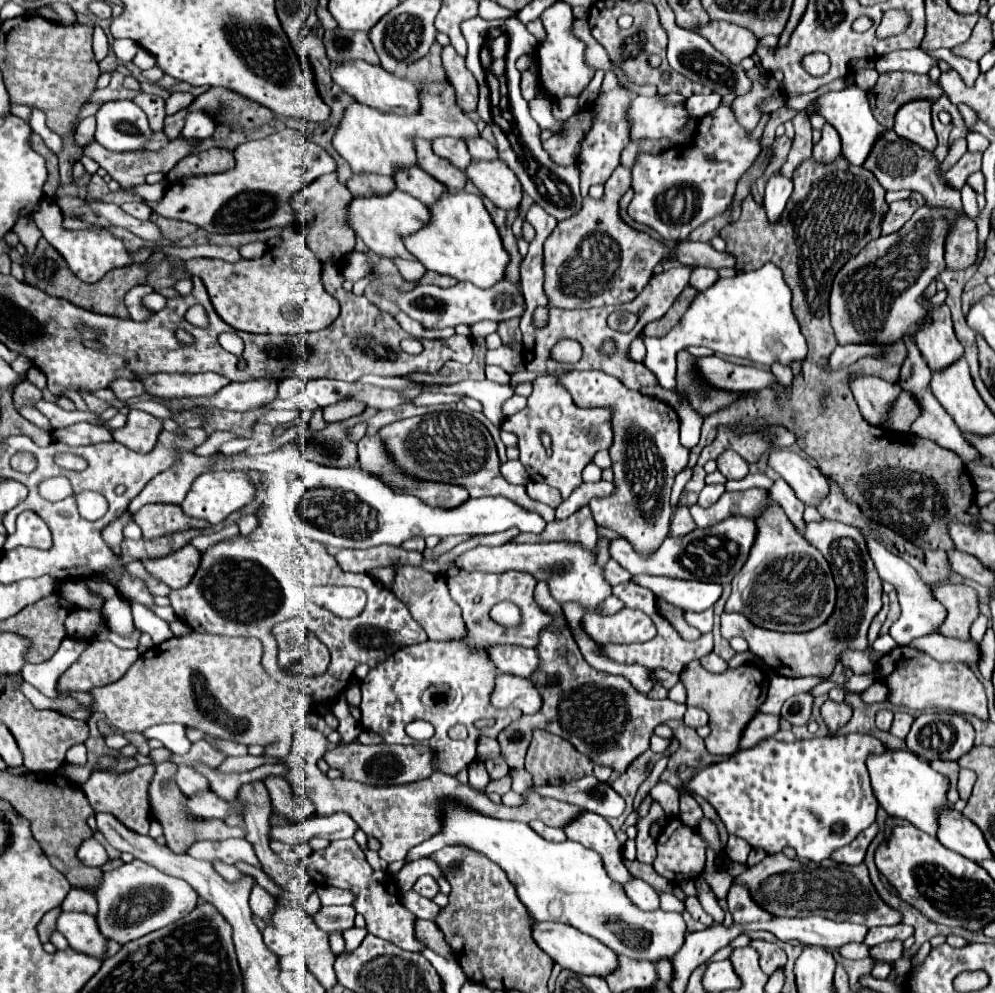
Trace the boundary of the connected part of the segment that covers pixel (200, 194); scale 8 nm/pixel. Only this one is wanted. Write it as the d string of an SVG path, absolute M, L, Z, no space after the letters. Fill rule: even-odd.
M284 129L260 141L246 141L236 147L234 159L236 167L232 171L170 183L162 201L148 205L162 217L194 223L208 233L266 231L292 225L296 221L292 197L320 175L336 171L336 161L294 129Z

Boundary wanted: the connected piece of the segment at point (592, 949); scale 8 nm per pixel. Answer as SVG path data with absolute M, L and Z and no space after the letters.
M534 921L534 939L536 943L562 967L576 971L576 975L596 975L596 977L608 977L618 969L618 955L604 947L598 939L584 935L576 931L570 925L562 923L536 923Z

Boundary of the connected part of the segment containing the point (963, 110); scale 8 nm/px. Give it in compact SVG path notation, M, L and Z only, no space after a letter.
M958 103L958 111L960 111L962 119L964 119L966 131L968 131L968 133L974 131L974 125L978 123L978 115L976 115L976 111L972 111L972 107L968 107L966 103Z

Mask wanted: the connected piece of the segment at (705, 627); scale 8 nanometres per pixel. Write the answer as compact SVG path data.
M712 609L702 611L702 613L690 613L690 611L688 611L688 613L684 613L684 619L686 619L688 625L696 627L696 629L702 631L702 633L712 631Z

